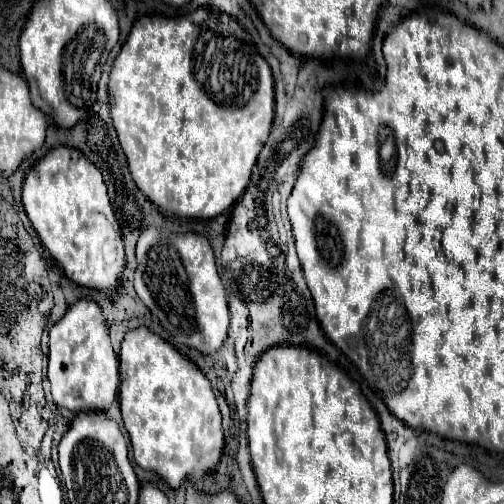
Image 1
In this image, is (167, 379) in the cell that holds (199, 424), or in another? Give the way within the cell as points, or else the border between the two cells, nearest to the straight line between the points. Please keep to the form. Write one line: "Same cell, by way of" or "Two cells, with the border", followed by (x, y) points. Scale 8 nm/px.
Same cell, by way of (181, 402)

